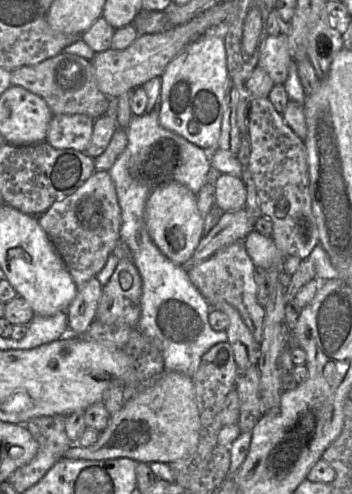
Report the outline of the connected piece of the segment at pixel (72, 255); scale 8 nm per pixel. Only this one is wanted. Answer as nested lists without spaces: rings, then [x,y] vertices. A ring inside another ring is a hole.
[[[95,171],[74,193],[54,202],[39,215],[38,222],[64,260],[77,286],[96,277],[121,240],[121,209],[109,172]]]

